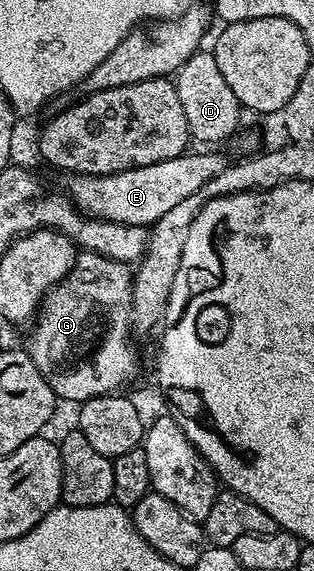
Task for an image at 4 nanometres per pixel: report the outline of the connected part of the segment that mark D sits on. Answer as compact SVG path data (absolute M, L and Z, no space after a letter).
M212 52L192 53L175 74L175 84L179 91L179 103L183 103L183 115L187 115L189 136L197 141L225 141L239 129L241 105L235 99L235 91L223 79L219 63L215 63Z

